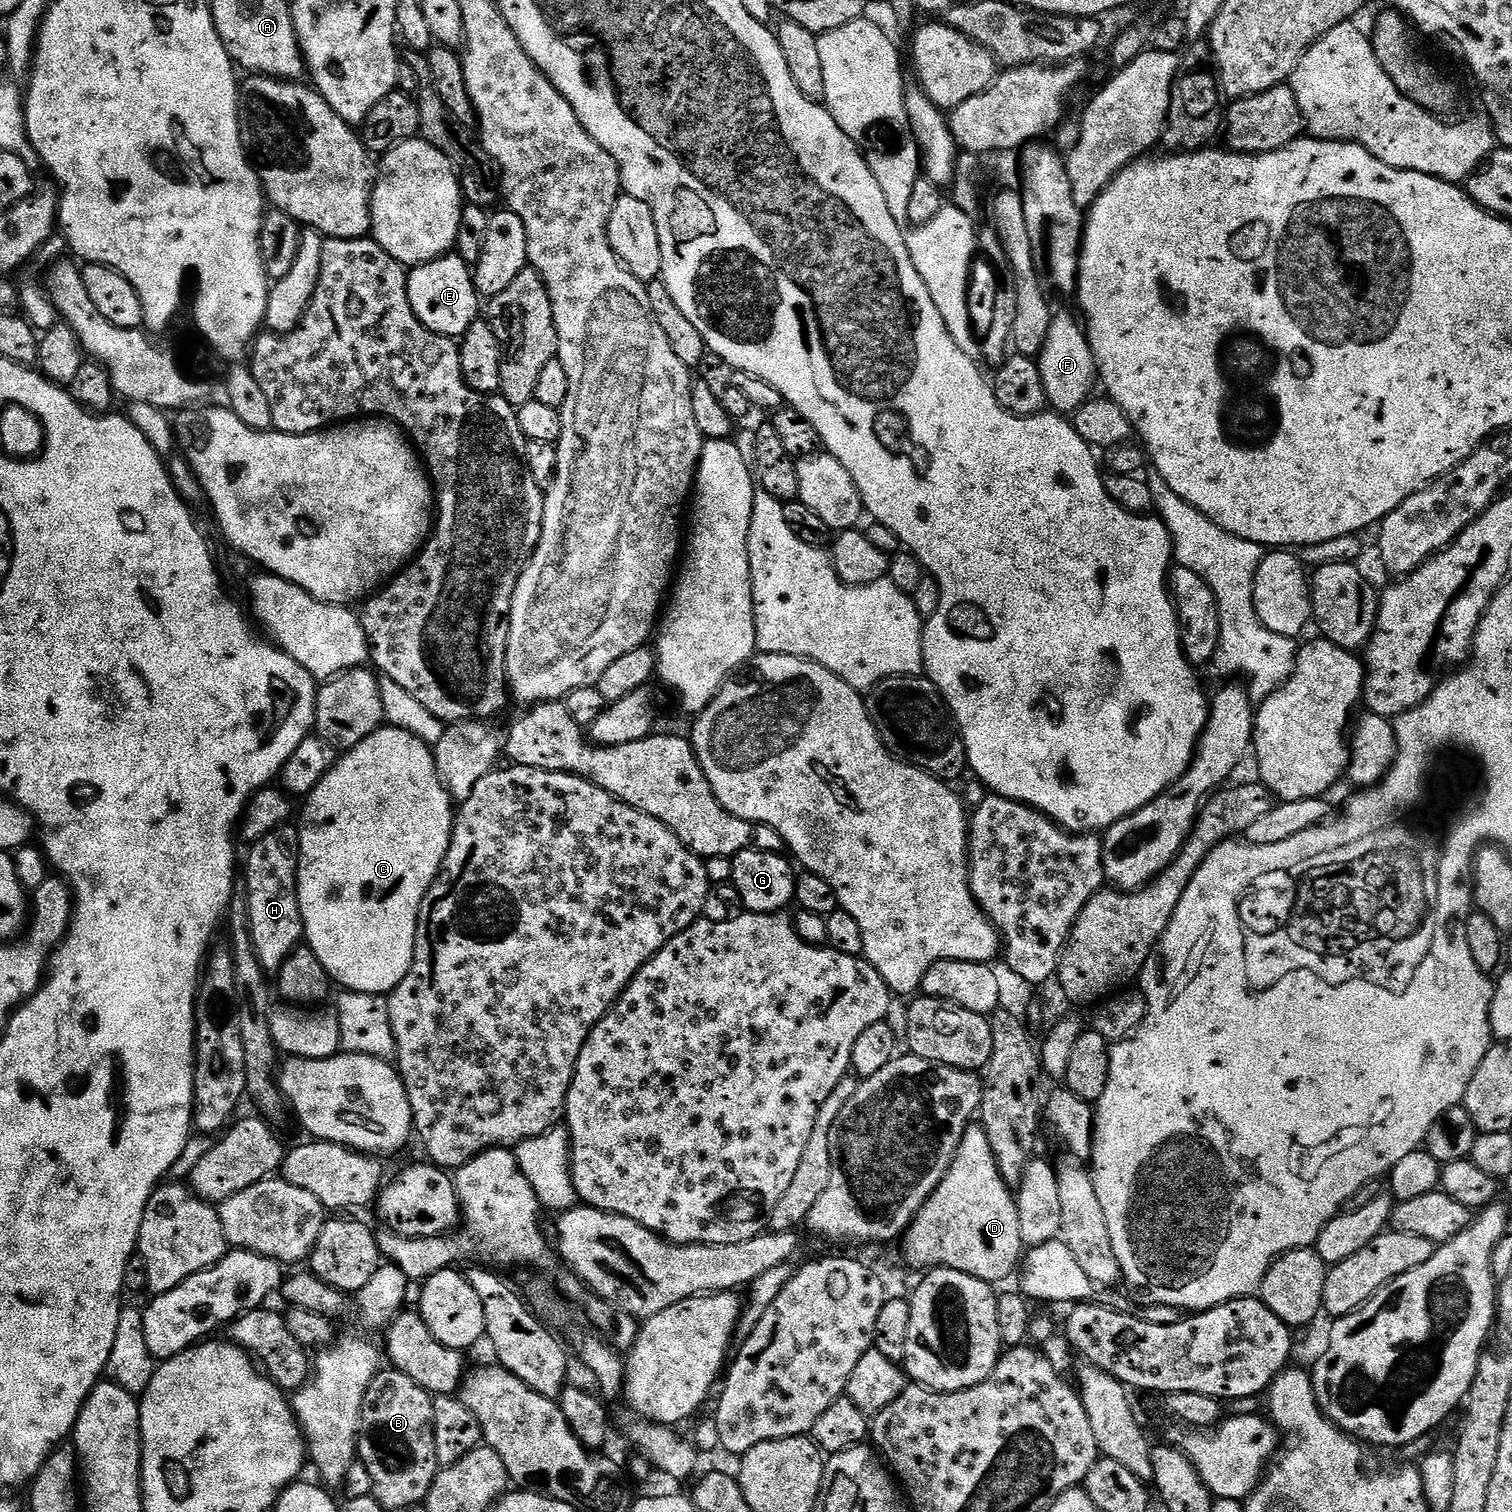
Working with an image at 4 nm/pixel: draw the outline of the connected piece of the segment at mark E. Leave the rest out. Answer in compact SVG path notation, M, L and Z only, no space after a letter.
M455 254L415 265L408 272L408 297L416 317L438 336L463 337L482 312L482 297L476 290L473 269Z

